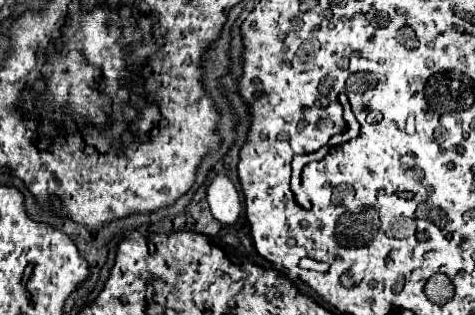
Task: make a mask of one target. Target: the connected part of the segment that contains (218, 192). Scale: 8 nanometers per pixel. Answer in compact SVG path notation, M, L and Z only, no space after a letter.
M217 175L207 187L207 203L213 217L223 225L235 225L243 209L235 185L225 175Z

